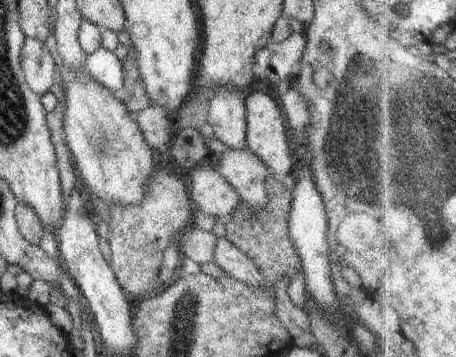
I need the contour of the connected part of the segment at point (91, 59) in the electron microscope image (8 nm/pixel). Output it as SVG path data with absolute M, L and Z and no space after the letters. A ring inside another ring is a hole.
M99 47L93 54L87 55L85 68L98 82L113 94L123 88L123 67L113 51Z

